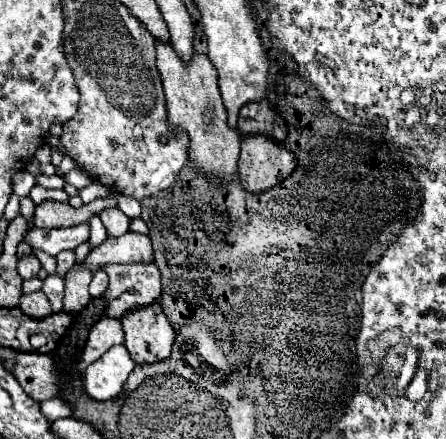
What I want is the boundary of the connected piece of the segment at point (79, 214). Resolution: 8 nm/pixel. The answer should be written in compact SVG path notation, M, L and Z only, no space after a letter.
M96 200L92 204L80 206L80 208L72 208L68 202L44 202L40 206L36 206L36 214L34 214L34 226L38 228L70 228L82 222L88 222L90 214L102 212L108 206L116 206L116 200Z

